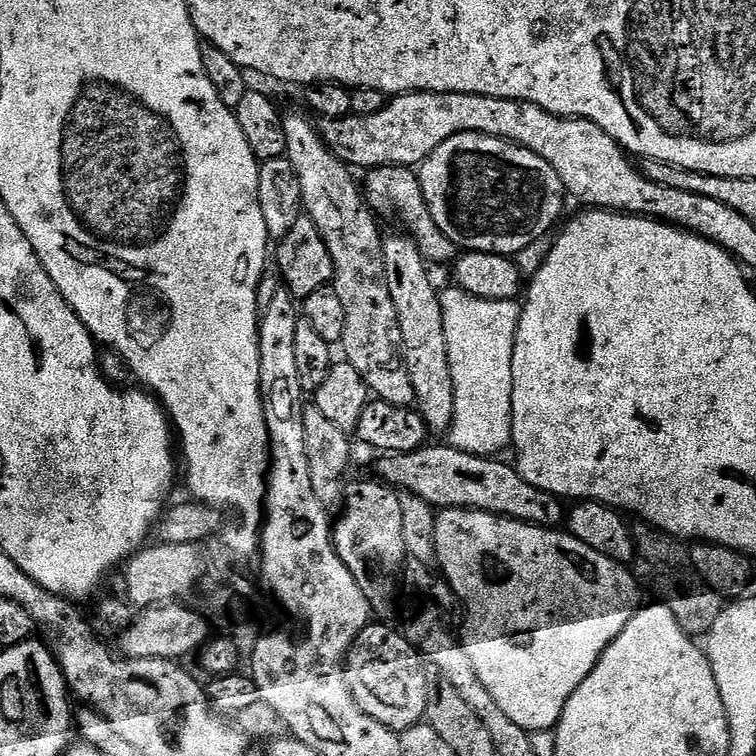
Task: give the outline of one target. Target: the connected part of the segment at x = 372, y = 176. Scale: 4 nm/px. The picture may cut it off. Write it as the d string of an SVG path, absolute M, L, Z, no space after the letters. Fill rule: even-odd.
M374 168L365 176L368 177L362 180L362 191L369 208L380 218L396 216L397 222L404 227L401 229L406 230L407 235L412 237L429 265L448 263L451 265L457 259L457 246L450 242L450 238L446 238L446 234L442 234L442 230L438 230L438 222L434 222L426 206L419 175L412 168Z

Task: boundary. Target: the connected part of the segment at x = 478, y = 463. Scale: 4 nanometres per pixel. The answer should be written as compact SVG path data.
M425 446L392 454L381 460L384 460L378 473L381 481L410 495L417 495L436 510L471 508L474 512L489 512L495 516L507 516L510 520L525 520L542 528L556 528L559 520L561 523L561 497L530 486L530 482L521 478L511 463L503 464L500 458L466 454L451 446Z

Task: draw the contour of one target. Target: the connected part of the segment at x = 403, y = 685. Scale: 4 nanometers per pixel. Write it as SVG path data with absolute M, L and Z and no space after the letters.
M369 623L368 627L360 631L358 638L352 643L352 649L348 651L346 661L348 689L354 694L354 702L358 702L362 711L370 714L370 718L377 720L382 726L399 734L421 723L428 711L430 688L428 692L428 676L424 673L423 663L425 664L425 661L421 653L401 633L399 636L394 629L387 628L384 624Z

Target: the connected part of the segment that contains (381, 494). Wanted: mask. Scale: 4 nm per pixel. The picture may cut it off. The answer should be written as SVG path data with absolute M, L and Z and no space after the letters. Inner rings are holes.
M379 479L349 483L339 513L340 521L334 524L332 542L340 560L356 579L356 585L373 609L388 612L396 596L396 579L405 571L409 559L402 536L401 493Z

